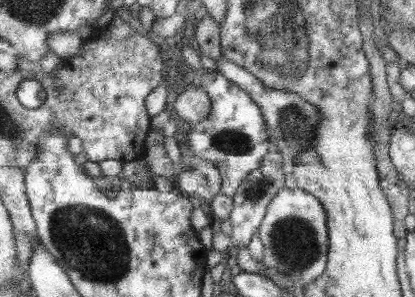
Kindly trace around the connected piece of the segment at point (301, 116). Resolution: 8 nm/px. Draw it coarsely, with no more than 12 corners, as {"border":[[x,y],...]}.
{"border":[[220,56],[225,79],[258,105],[268,153],[290,173],[308,147],[317,109],[296,94],[264,87]]}

